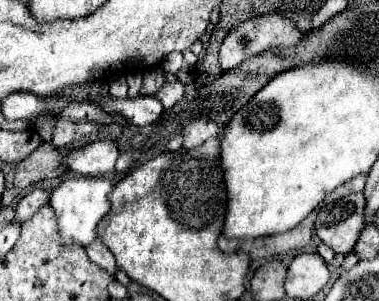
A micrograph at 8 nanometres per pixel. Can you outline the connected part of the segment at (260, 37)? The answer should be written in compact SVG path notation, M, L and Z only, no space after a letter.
M257 16L247 24L239 24L229 36L225 36L219 48L219 64L225 70L235 68L243 60L257 56L269 48L289 48L301 40L303 32L299 32L293 20L285 20L281 16Z

